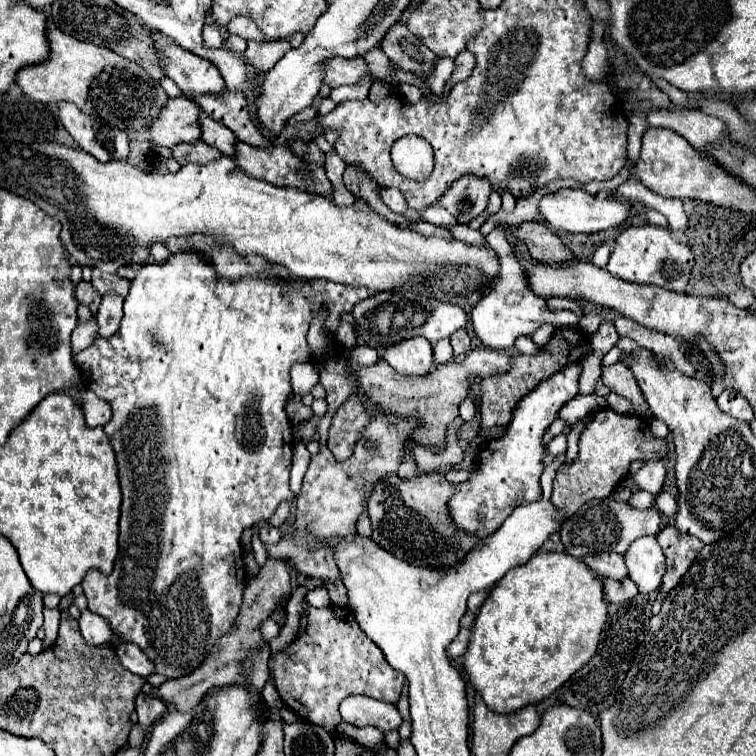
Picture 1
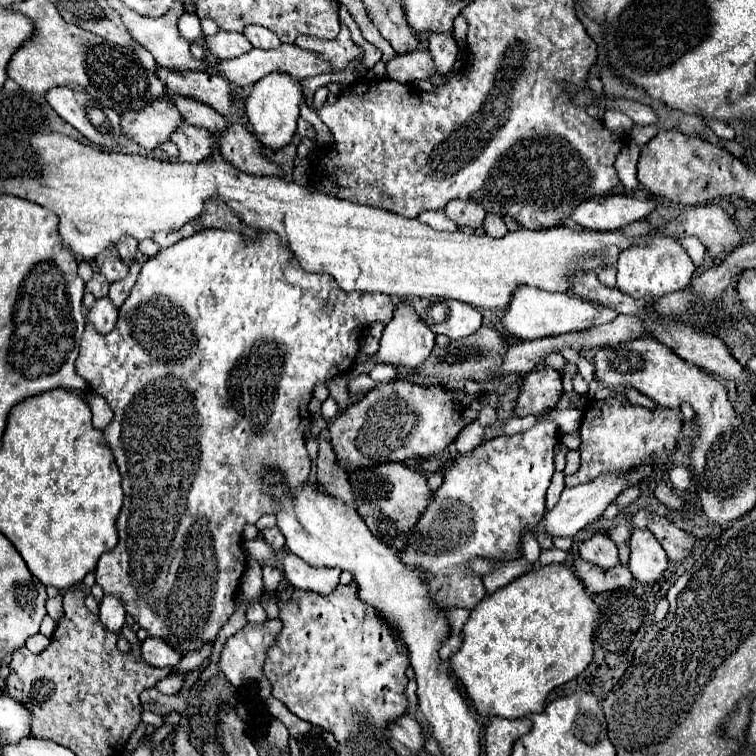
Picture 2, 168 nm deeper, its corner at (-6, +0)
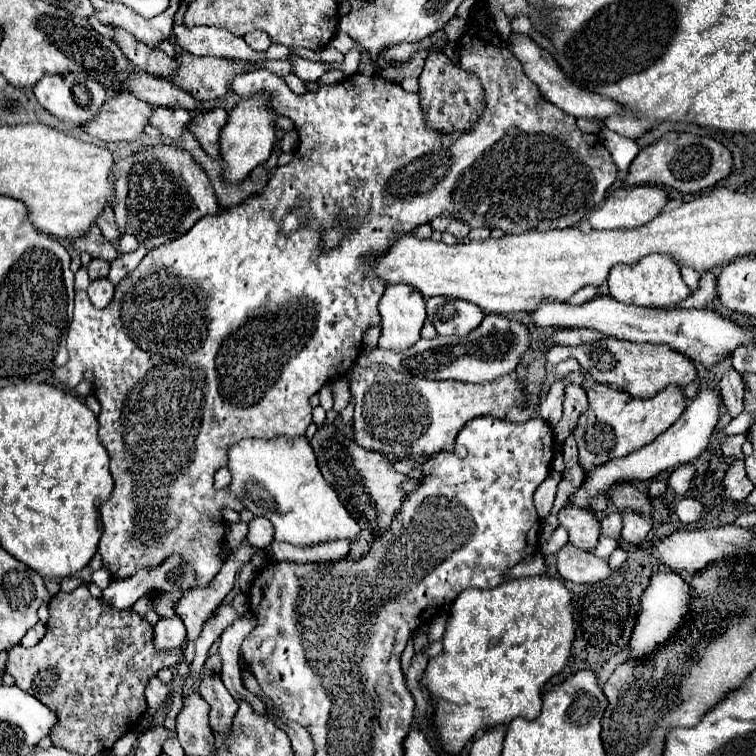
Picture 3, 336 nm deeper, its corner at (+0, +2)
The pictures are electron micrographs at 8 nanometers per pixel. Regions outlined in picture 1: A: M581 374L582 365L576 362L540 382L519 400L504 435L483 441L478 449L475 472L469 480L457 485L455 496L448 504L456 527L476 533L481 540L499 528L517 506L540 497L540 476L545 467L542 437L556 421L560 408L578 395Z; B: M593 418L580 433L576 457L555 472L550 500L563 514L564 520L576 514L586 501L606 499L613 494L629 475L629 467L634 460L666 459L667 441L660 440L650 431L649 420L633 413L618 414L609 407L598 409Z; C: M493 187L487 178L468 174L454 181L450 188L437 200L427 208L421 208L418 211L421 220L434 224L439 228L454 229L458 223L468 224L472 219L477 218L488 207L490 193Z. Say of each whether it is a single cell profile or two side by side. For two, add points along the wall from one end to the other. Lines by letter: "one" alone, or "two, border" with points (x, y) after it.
A: one
B: one
C: two, border (437, 204), (441, 205), (458, 222)

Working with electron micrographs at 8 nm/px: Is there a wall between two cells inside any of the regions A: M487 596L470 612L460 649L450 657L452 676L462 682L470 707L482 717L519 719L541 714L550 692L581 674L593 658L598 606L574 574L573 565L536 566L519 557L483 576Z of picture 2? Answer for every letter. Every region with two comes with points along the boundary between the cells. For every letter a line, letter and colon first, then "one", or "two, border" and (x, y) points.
A: two, border (534, 566), (507, 584), (487, 594)

